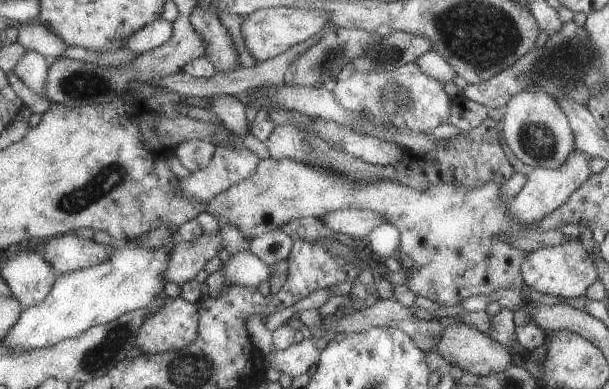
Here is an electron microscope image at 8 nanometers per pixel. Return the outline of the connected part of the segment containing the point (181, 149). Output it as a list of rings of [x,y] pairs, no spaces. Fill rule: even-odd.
[[[198,139],[179,142],[172,150],[173,156],[190,173],[206,168],[214,152],[216,152],[216,145]]]

